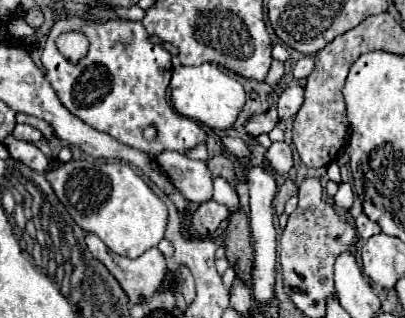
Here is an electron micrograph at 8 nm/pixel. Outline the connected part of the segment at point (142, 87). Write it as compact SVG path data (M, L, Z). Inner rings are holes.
M83 16L63 18L49 32L41 62L45 78L55 88L63 106L91 128L111 134L121 144L141 152L159 154L163 150L185 152L187 148L205 142L205 132L199 124L177 114L167 102L167 86L173 70L171 54L149 40L141 22L97 22ZM65 32L81 32L89 40L89 52L77 66L67 62L55 46L55 40ZM149 126L155 126L157 130L153 140L143 138L143 130Z

